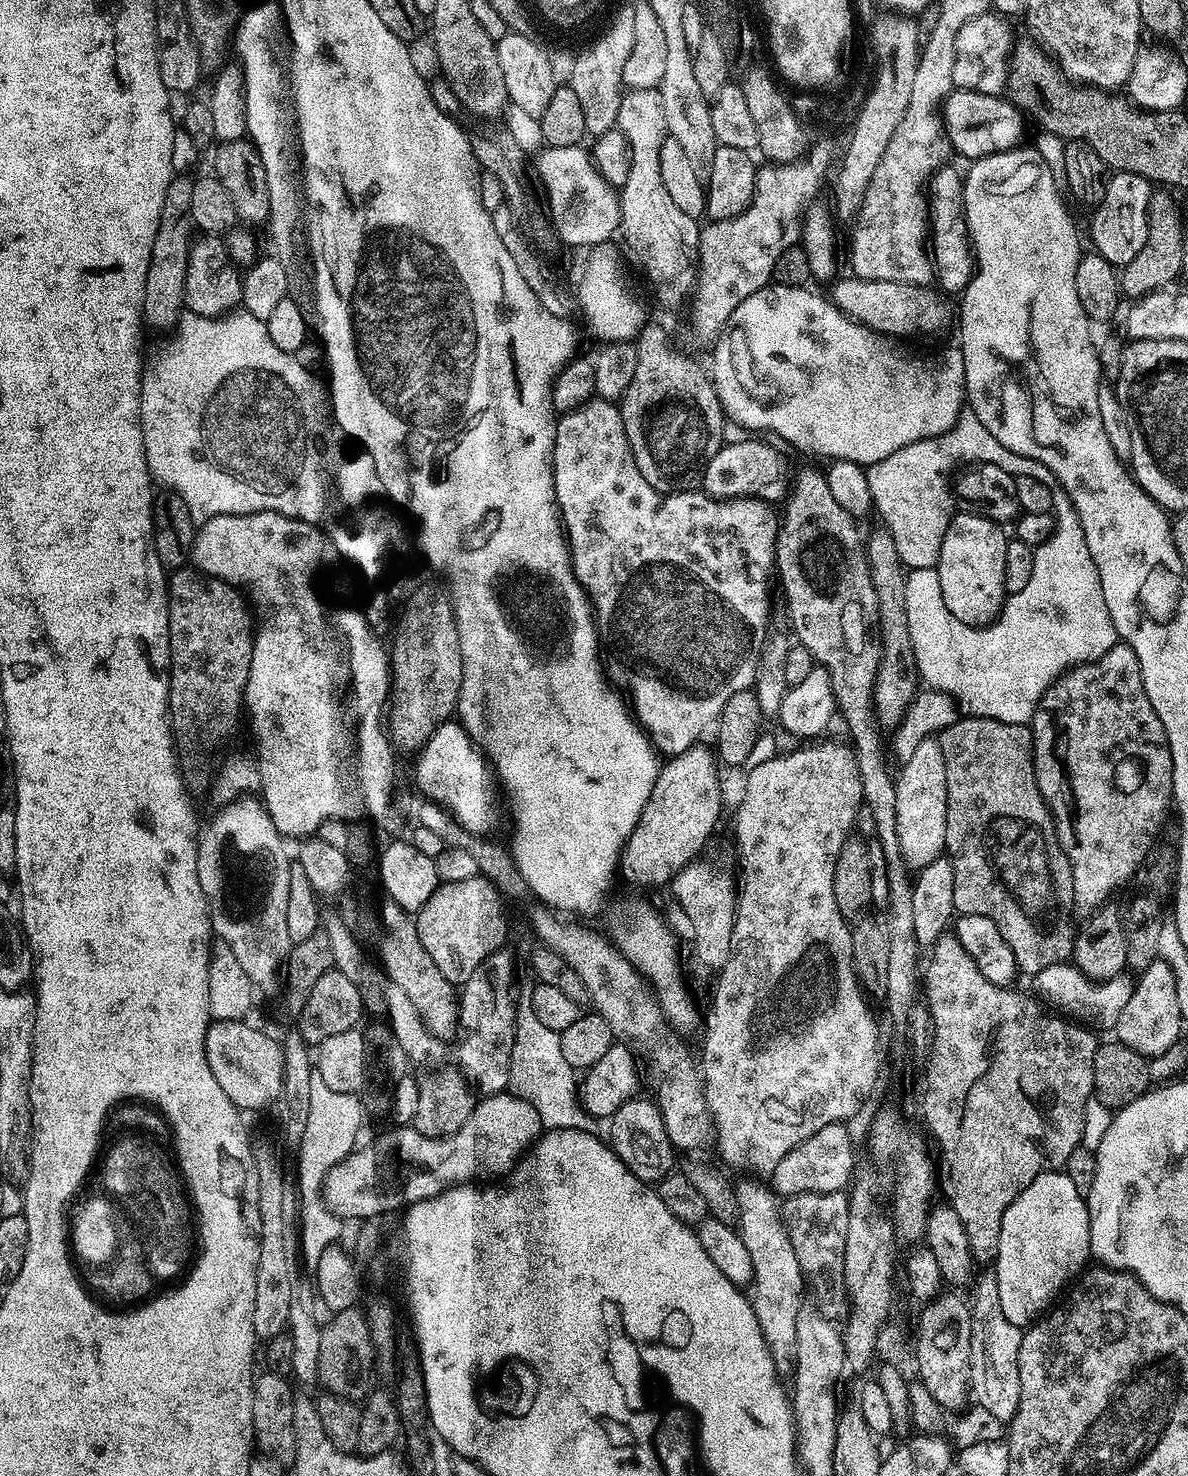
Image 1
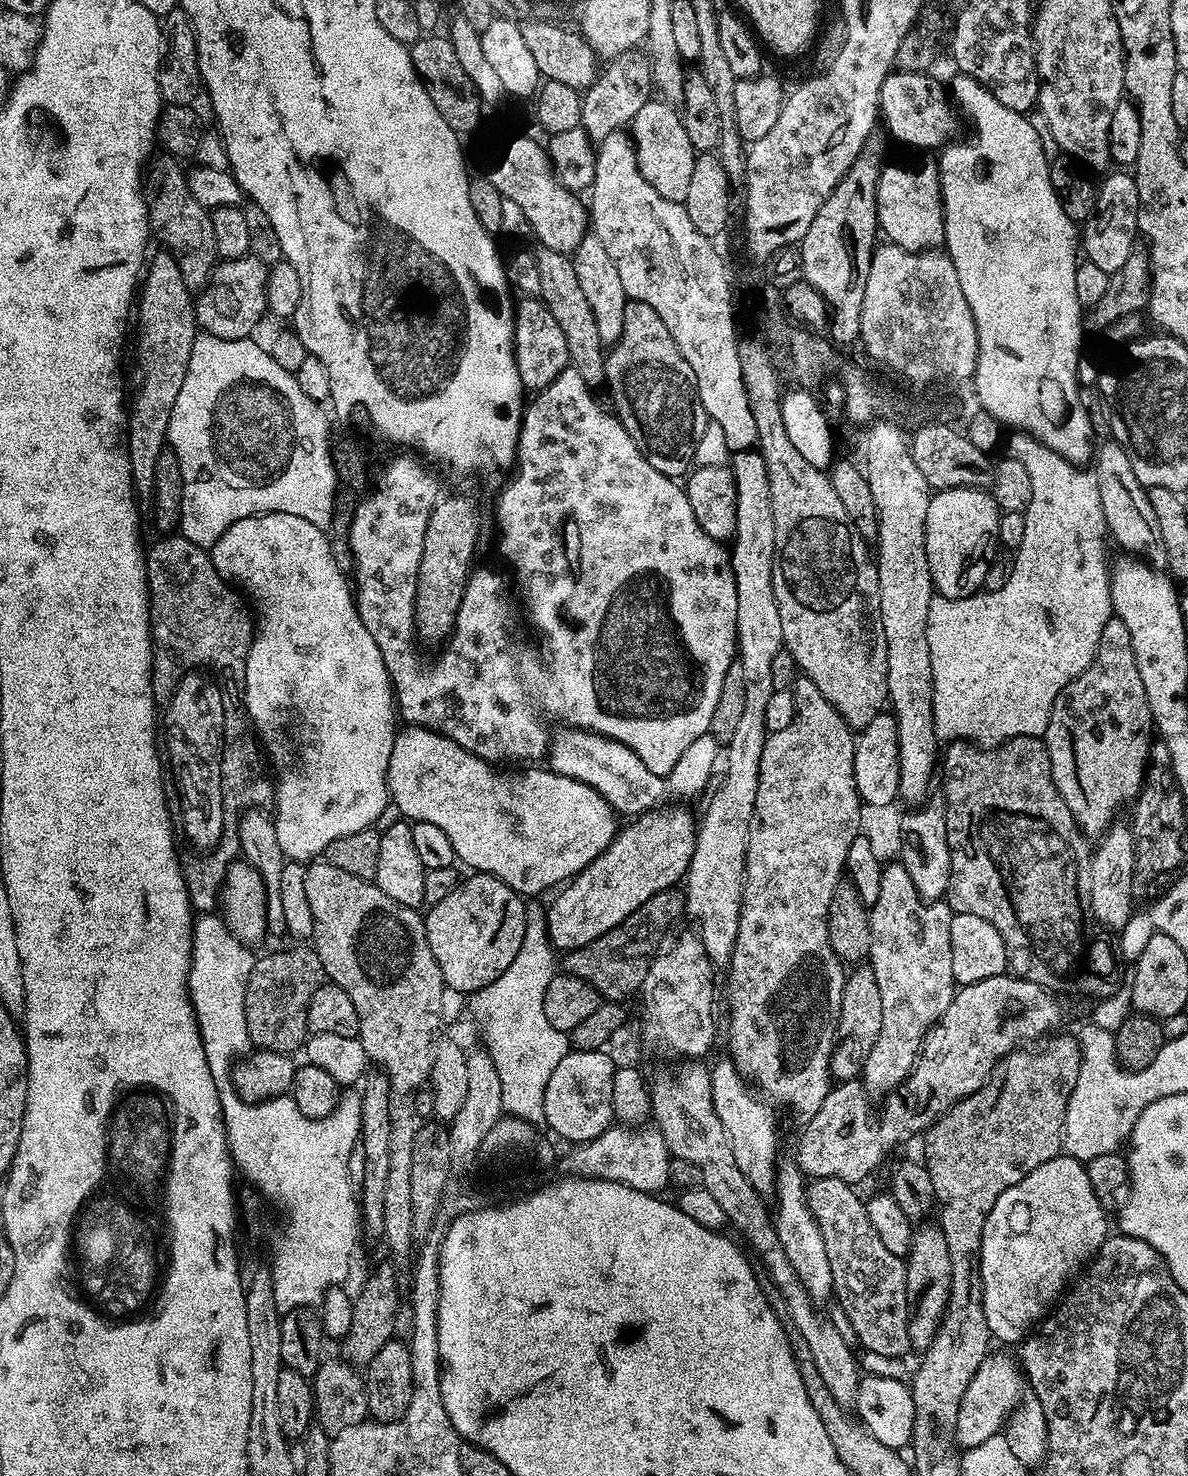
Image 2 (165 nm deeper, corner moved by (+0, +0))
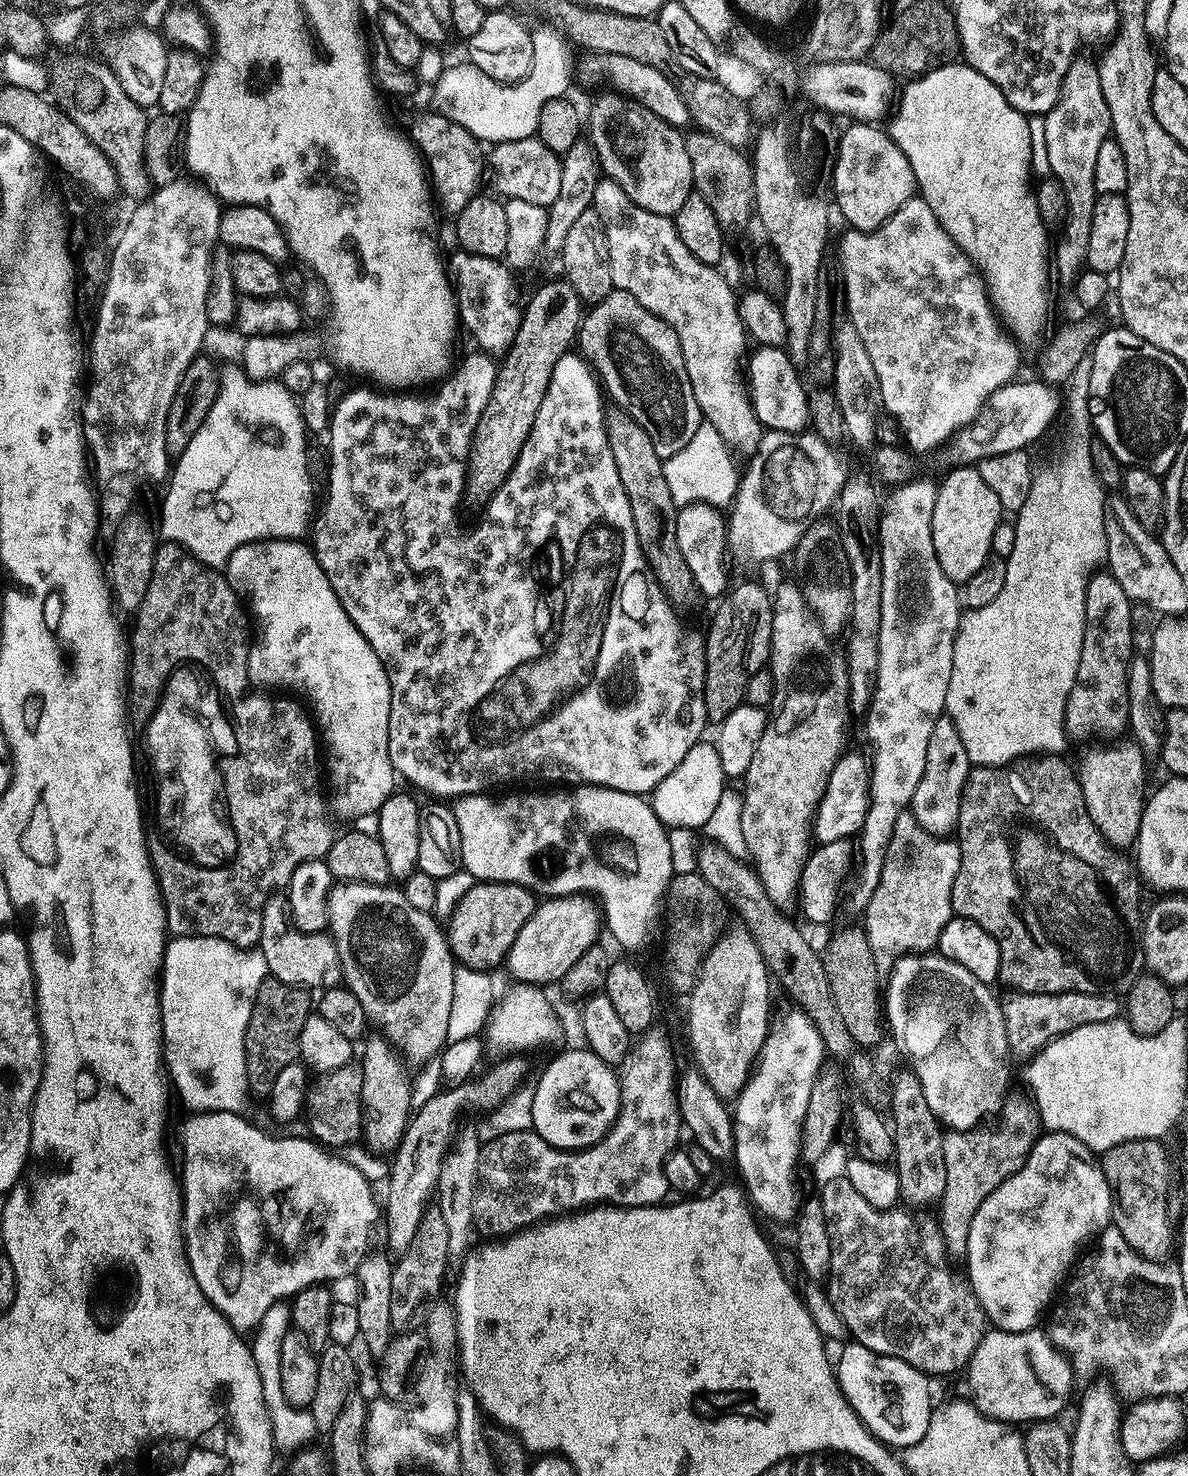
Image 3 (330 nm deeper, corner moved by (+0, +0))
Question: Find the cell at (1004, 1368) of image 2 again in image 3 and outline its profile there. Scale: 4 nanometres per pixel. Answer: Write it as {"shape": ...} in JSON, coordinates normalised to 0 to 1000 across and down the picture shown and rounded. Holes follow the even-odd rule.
{"shape":[[[835,900],[829,902],[827,909],[825,909],[821,913],[820,917],[815,922],[813,932],[815,932],[815,936],[818,943],[818,946],[816,945],[816,947],[822,955],[823,955],[824,957],[828,959],[833,960],[835,962],[843,963],[853,966],[859,966],[859,964],[860,963],[864,963],[863,965],[870,965],[875,964],[876,962],[888,961],[891,959],[890,957],[896,953],[902,942],[902,935],[904,936],[904,930],[902,929],[900,921],[896,919],[895,917],[890,915],[890,914],[886,913],[886,909],[883,908],[878,902],[873,900],[862,902],[848,902],[839,900]]]}

